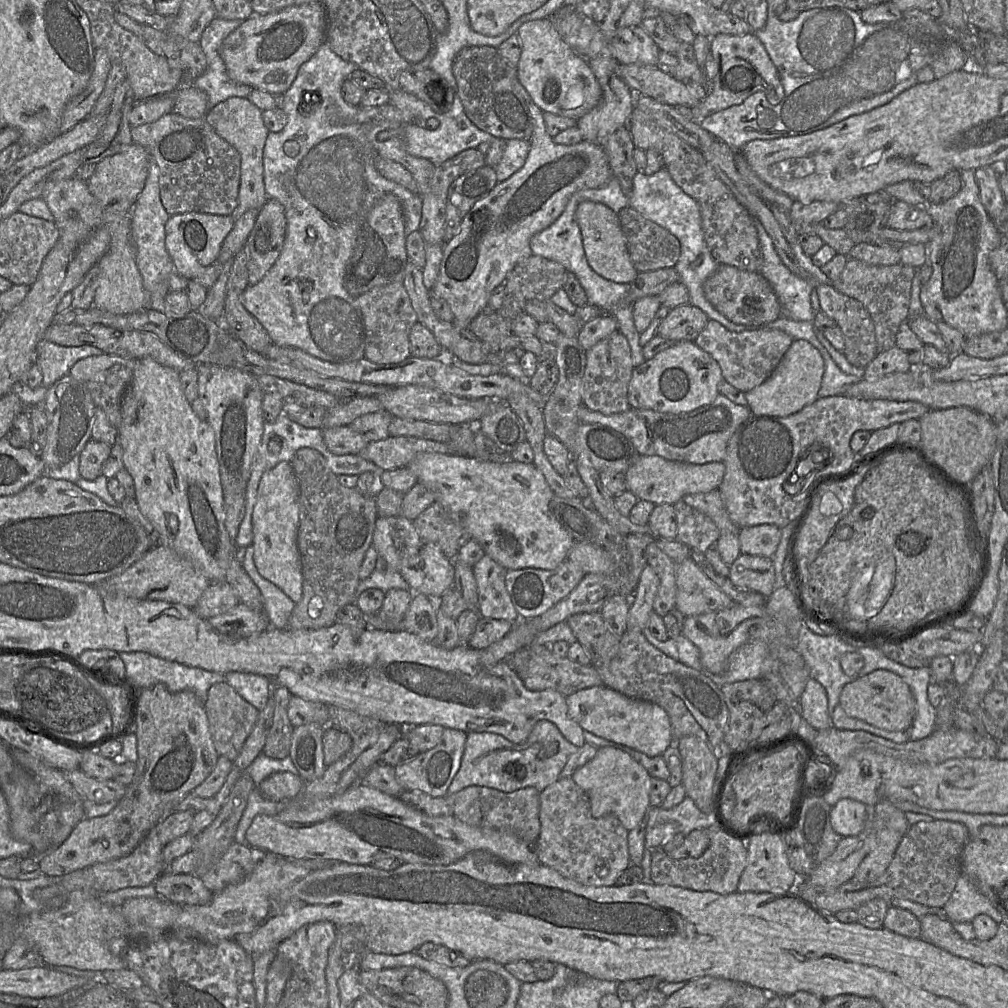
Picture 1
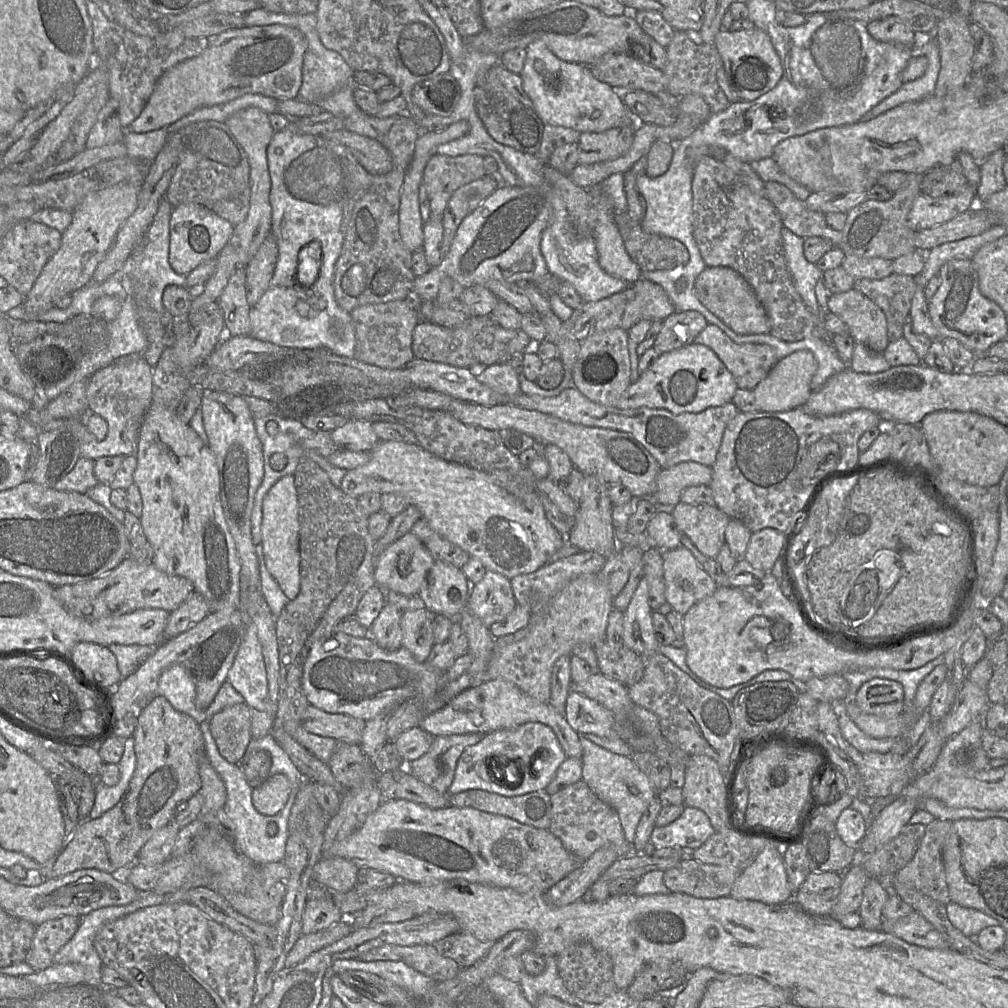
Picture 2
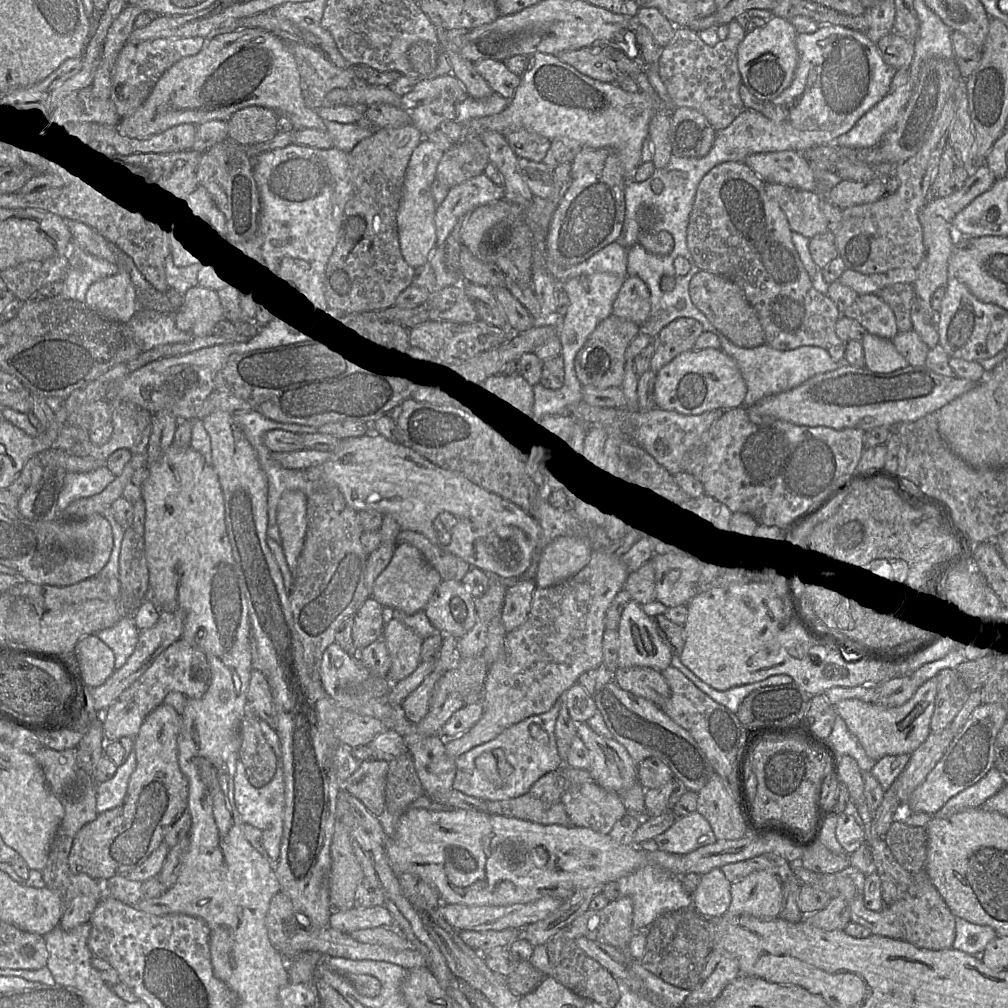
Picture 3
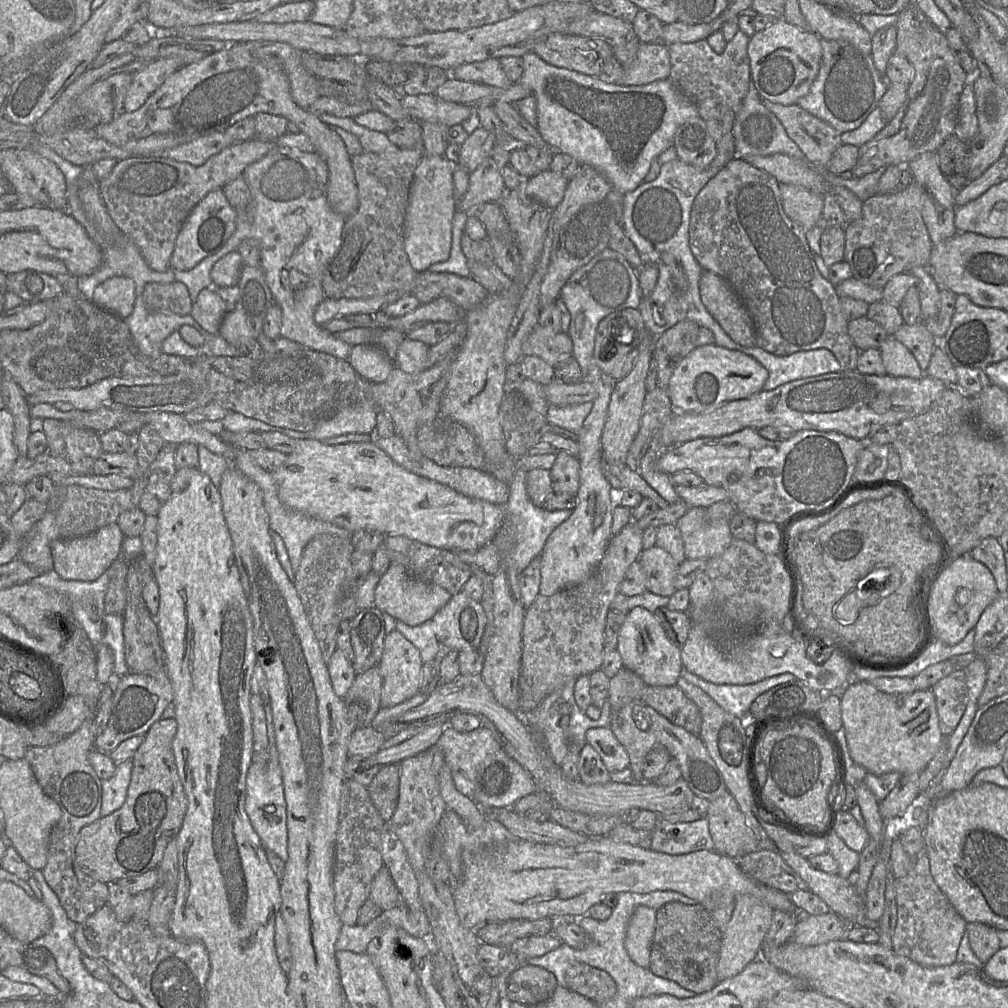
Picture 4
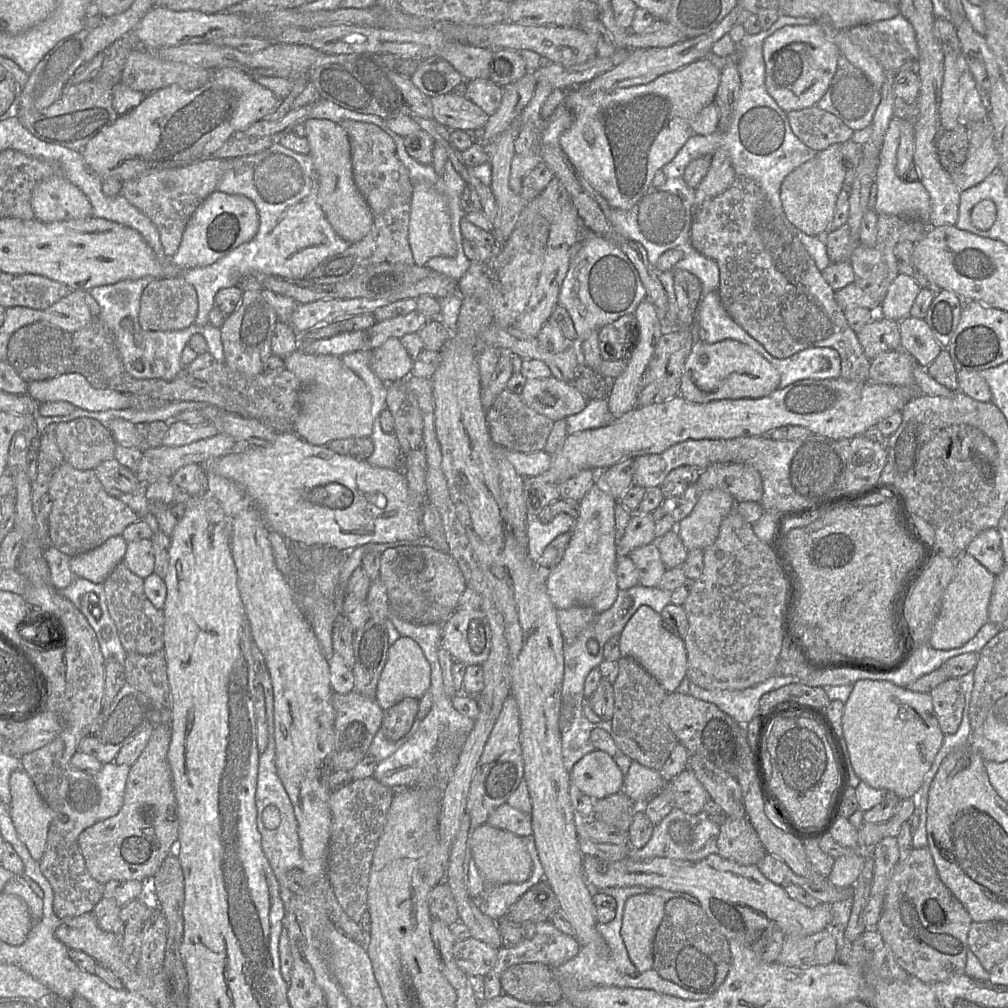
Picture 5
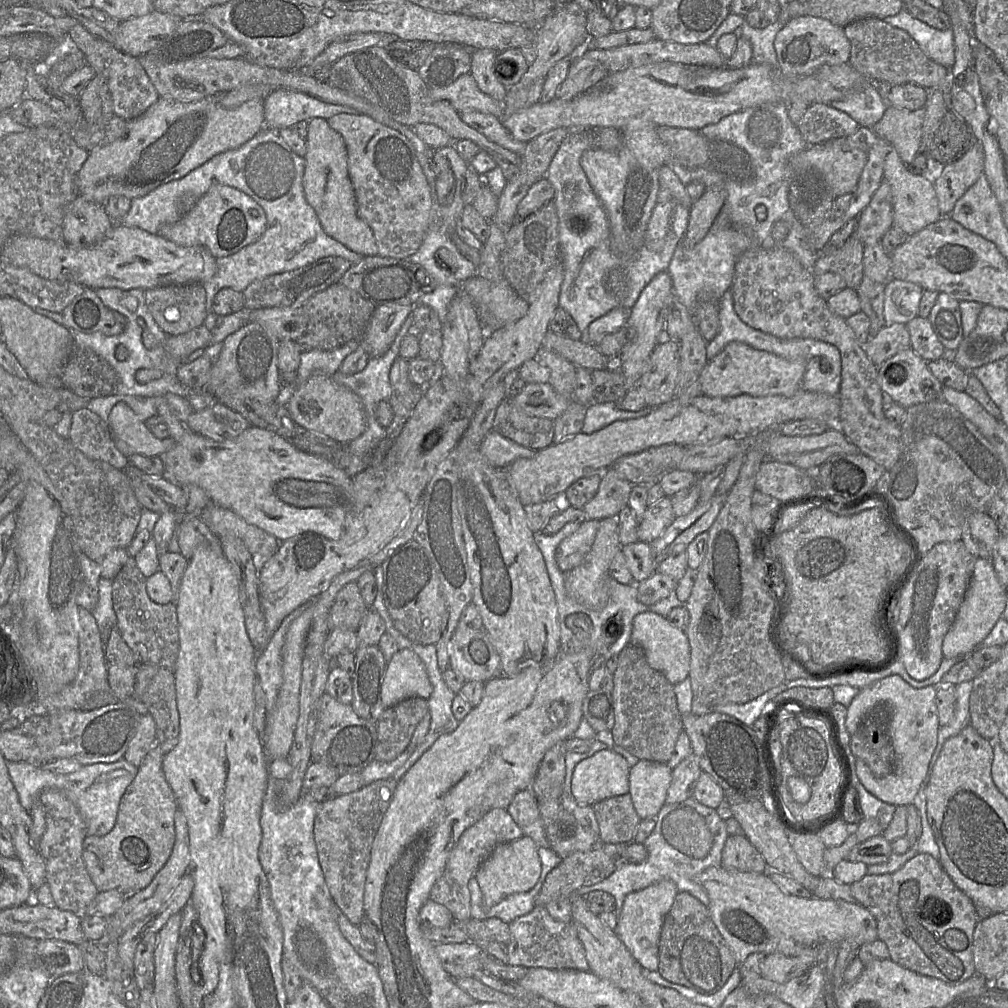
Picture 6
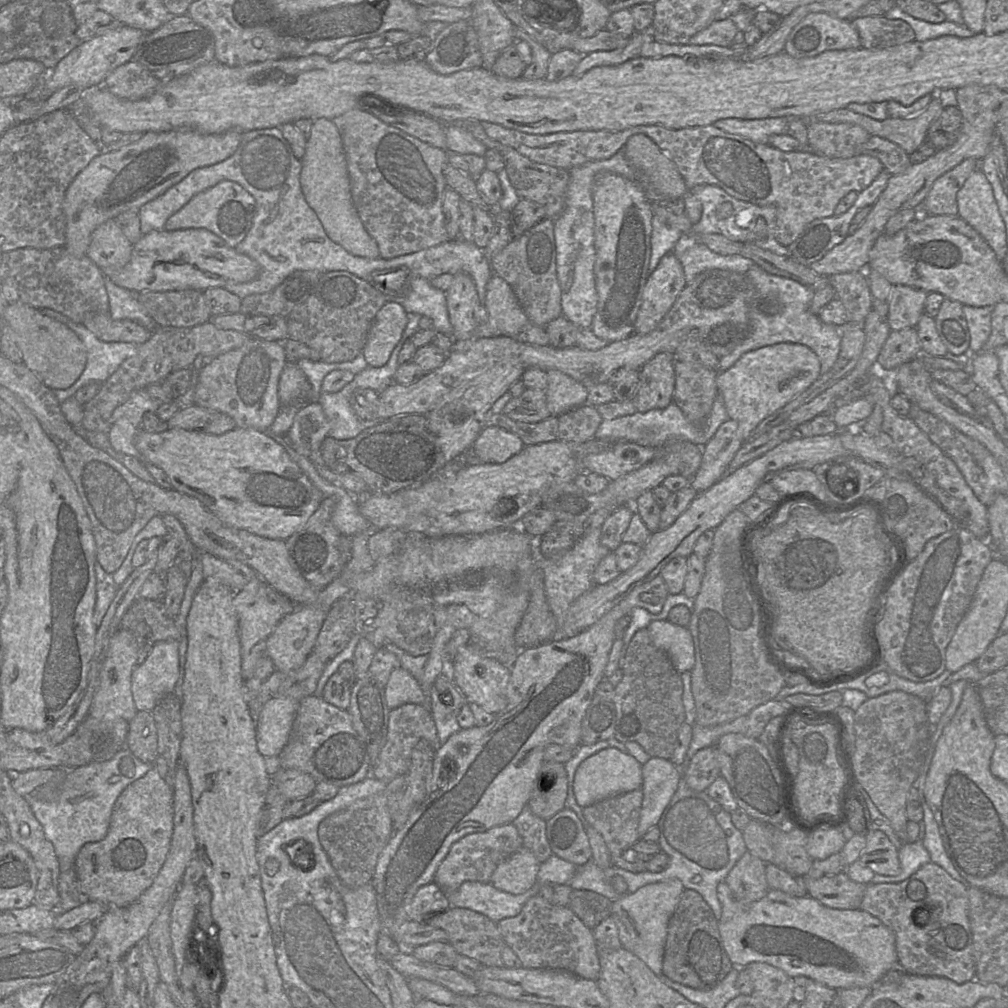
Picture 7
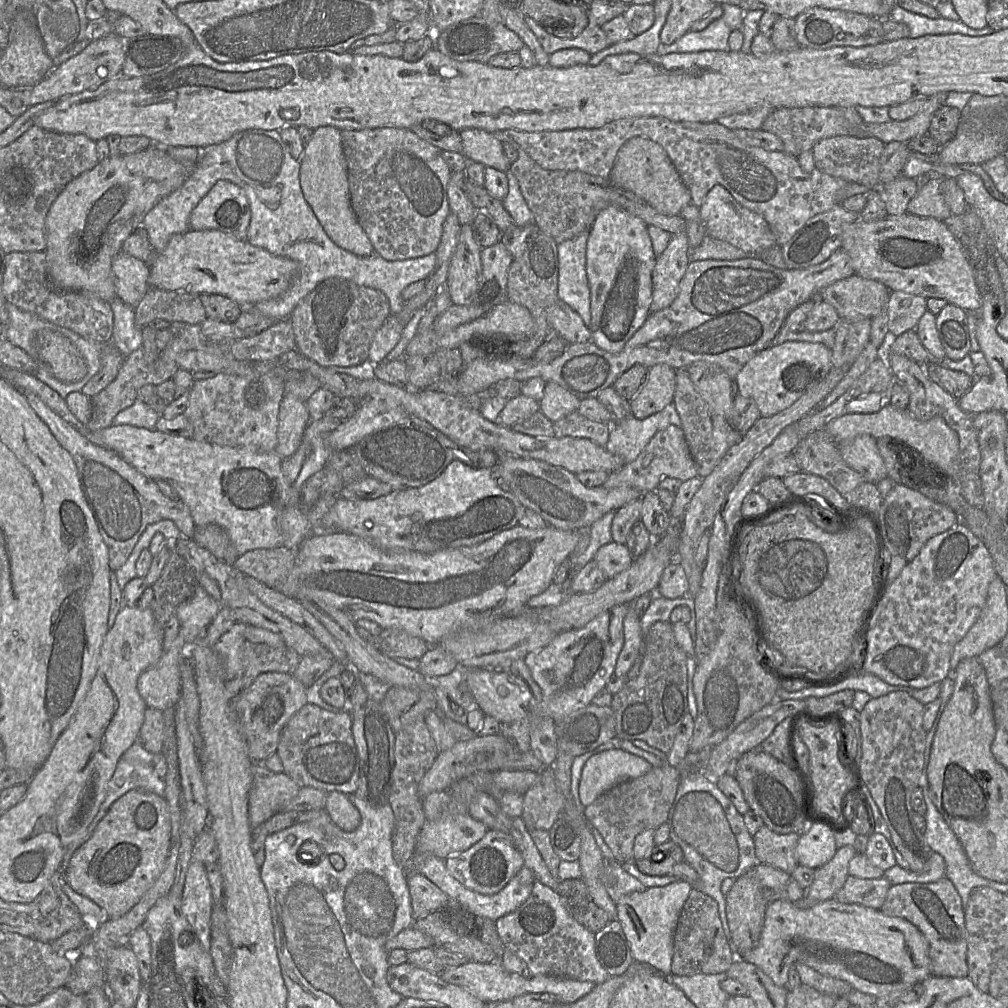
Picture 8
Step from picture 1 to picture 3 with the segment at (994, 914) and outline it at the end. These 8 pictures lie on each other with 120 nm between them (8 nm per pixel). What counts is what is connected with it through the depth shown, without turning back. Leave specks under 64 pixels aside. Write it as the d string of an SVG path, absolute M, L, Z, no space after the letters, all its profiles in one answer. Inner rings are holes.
M956 917L953 948L971 955L981 956L987 944L996 935L996 931L988 925L978 925Z

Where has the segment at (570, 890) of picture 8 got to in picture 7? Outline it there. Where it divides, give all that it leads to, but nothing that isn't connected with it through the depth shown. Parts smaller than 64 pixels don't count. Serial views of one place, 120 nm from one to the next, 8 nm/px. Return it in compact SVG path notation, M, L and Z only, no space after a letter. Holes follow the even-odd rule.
M572 889L568 907L591 930L612 912L613 902L607 897L590 891Z

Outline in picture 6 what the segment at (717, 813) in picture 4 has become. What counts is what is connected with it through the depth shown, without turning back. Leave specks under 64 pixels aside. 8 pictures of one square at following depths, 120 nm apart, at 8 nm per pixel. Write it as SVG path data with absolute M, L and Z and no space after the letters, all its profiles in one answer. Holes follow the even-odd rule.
M729 835L722 850L721 866L740 872L767 873L763 856L745 835Z

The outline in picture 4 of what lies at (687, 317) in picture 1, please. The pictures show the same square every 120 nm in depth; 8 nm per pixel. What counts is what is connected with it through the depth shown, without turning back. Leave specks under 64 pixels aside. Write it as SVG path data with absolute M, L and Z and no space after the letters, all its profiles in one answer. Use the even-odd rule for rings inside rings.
M683 320L655 337L653 356L657 363L658 386L667 389L678 364L696 348L700 326Z

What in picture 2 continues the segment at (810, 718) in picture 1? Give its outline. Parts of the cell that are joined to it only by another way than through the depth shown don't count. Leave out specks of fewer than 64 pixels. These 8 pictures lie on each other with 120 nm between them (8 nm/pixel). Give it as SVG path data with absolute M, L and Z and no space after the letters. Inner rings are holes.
M818 702L817 718L819 731L826 735L827 739L844 753L847 753L858 769L858 766L862 764L863 753L854 748L843 737L838 725L837 716L833 711L833 704L831 702Z

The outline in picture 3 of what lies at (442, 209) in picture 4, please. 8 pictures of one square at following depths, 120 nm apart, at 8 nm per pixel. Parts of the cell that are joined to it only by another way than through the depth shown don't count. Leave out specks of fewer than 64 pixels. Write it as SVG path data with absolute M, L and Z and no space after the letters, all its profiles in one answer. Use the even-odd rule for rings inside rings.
M424 137L413 151L407 167L397 224L401 253L405 261L413 268L427 263L436 246L434 219L437 205L431 187L436 180L437 166L443 154L444 151L439 145Z

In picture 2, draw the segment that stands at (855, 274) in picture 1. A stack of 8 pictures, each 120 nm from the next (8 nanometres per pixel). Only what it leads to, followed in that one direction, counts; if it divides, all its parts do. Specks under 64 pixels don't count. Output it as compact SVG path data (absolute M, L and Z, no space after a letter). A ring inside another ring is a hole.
M892 273L879 279L856 279L853 289L871 299L885 314L889 342L903 337L905 318L910 314L916 280L910 275Z

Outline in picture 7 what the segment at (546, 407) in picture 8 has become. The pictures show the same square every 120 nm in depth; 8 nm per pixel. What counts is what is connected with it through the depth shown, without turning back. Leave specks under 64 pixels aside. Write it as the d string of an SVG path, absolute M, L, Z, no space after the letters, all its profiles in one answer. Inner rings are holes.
M551 369L546 372L548 386L545 394L552 417L558 417L586 403L588 390L583 384L559 370Z

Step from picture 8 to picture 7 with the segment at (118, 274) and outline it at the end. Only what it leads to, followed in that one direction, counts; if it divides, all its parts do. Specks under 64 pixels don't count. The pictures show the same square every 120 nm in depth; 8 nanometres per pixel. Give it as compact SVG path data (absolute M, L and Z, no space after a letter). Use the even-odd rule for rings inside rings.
M109 219L98 226L91 235L86 256L99 268L121 268L130 260L133 244L124 236L114 219Z

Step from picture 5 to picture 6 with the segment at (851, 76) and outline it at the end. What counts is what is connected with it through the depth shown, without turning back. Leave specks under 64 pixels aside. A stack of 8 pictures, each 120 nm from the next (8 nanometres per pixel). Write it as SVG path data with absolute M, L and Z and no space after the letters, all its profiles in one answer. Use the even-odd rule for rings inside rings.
M869 81L861 88L850 91L844 98L831 102L830 105L847 113L860 126L869 128L882 118L888 106Z

